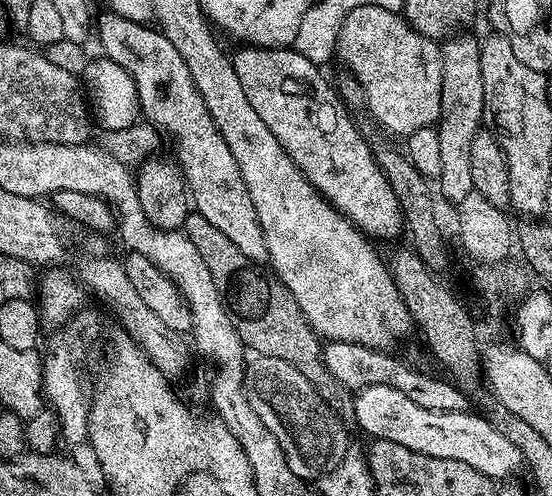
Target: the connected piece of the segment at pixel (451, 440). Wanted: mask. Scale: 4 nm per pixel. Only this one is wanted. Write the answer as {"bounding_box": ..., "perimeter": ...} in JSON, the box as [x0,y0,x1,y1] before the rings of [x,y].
{"bounding_box":[355,384,525,480],"perimeter":[[[386,384],[371,386],[359,391],[355,395],[356,423],[369,434],[372,440],[390,440],[394,444],[402,444],[404,448],[410,448],[414,452],[422,452],[426,456],[438,456],[442,460],[462,460],[462,464],[470,464],[470,468],[478,468],[487,478],[499,480],[508,478],[511,474],[519,472],[525,465],[522,452],[510,444],[505,436],[488,422],[483,413],[472,414],[468,410],[455,410],[454,412],[430,412],[430,408],[421,408],[414,404],[410,396],[398,392],[398,388],[390,388]]]}

